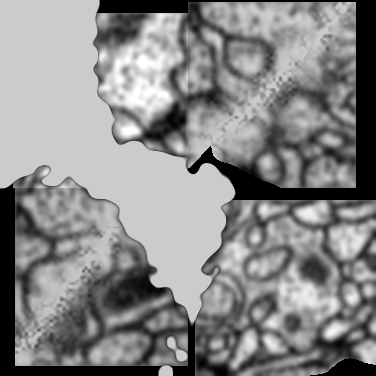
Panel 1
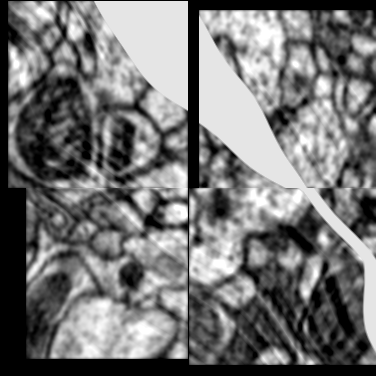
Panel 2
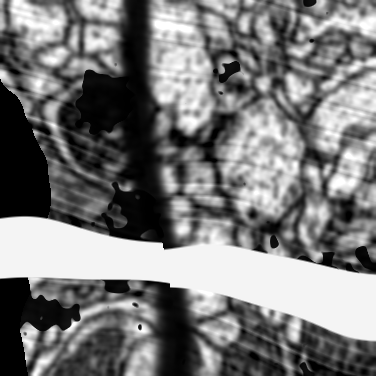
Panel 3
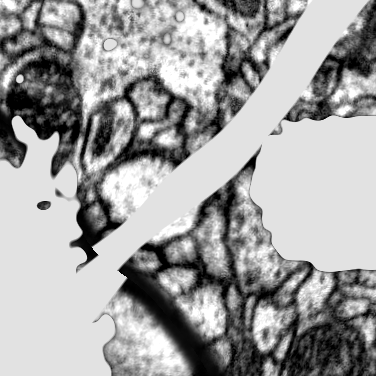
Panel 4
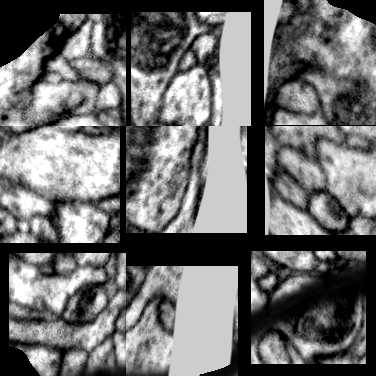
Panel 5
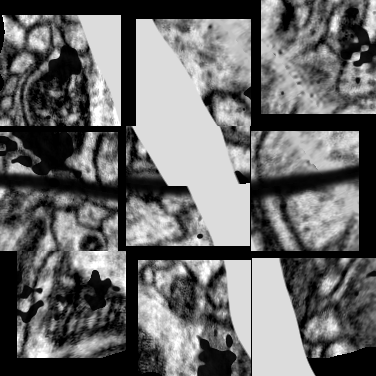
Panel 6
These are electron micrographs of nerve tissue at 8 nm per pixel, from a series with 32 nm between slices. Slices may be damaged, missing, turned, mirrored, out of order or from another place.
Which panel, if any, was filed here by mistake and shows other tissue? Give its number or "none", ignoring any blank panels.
1

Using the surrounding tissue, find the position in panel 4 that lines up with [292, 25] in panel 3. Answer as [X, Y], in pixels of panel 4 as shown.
[333, 83]

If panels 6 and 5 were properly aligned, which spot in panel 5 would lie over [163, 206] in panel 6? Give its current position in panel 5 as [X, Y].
[321, 177]

